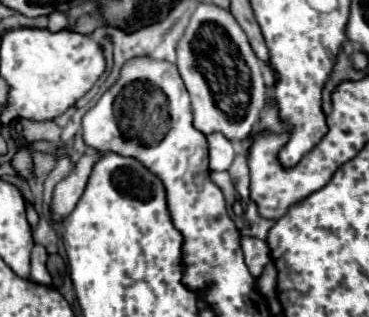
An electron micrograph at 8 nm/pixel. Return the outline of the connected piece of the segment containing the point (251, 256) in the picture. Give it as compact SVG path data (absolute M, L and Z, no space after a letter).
M240 236L240 246L244 252L245 263L254 278L258 278L264 266L270 262L270 246L252 236Z

